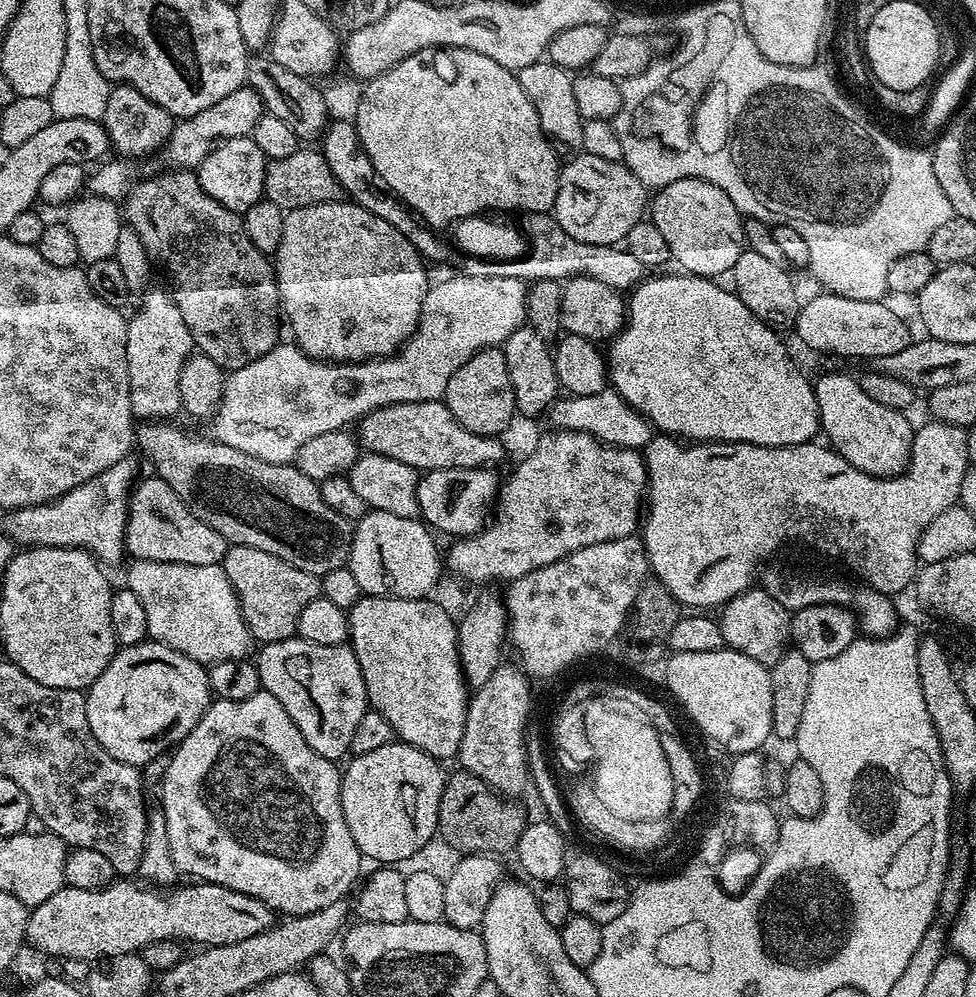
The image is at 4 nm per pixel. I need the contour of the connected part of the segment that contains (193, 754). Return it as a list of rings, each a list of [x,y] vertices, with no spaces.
[[[262,690],[254,694],[254,698],[246,698],[242,702],[213,699],[202,714],[198,726],[194,726],[194,730],[190,730],[190,734],[186,734],[186,738],[175,745],[173,752],[176,753],[164,772],[160,802],[164,805],[166,834],[170,834],[170,854],[174,858],[177,873],[184,875],[185,872],[188,876],[196,876],[192,878],[205,884],[221,884],[224,888],[241,892],[250,898],[258,898],[272,909],[273,913],[283,914],[288,918],[308,916],[314,910],[322,910],[322,906],[330,906],[334,902],[344,900],[347,892],[353,891],[354,885],[362,876],[362,857],[354,842],[354,834],[350,834],[350,826],[346,826],[346,818],[342,814],[341,769],[336,769],[337,765],[333,761],[322,758],[322,754],[310,750],[310,742],[302,738],[302,730],[298,730],[298,726],[290,718],[290,714],[286,714],[282,702],[274,698],[274,694]]]

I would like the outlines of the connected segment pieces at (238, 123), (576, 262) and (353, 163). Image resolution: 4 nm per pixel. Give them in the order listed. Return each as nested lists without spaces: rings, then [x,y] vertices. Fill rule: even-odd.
[[[250,87],[234,90],[234,94],[226,94],[214,106],[206,106],[206,110],[198,110],[198,114],[185,116],[175,121],[170,138],[163,145],[164,160],[172,170],[195,170],[201,162],[214,150],[222,140],[251,136],[260,116],[265,115],[264,103]]]
[[[525,212],[519,220],[518,228],[527,241],[527,251],[516,260],[505,260],[508,268],[496,268],[496,272],[508,272],[506,278],[518,278],[525,282],[542,279],[563,282],[574,276],[589,276],[598,278],[598,282],[606,282],[606,286],[621,294],[627,293],[645,279],[644,264],[638,262],[638,258],[634,258],[634,254],[630,254],[623,246],[578,242],[578,238],[570,238],[570,234],[562,230],[555,215],[547,212]]]
[[[333,119],[328,127],[324,129],[322,137],[322,151],[326,162],[330,166],[330,170],[334,170],[334,178],[338,178],[338,182],[344,188],[345,197],[351,203],[362,206],[366,210],[370,210],[370,214],[374,214],[383,221],[390,222],[392,228],[402,233],[405,238],[418,249],[421,257],[428,262],[444,262],[449,259],[447,246],[437,237],[439,236],[433,229],[424,225],[413,213],[405,208],[396,197],[387,194],[380,177],[377,176],[374,166],[370,162],[370,158],[366,154],[366,150],[362,146],[362,142],[356,133],[356,125],[351,119],[336,120]]]

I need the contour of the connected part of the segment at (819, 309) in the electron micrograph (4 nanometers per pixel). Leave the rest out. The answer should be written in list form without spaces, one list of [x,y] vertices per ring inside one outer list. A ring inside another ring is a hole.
[[[819,294],[813,300],[805,299],[800,305],[800,313],[796,319],[794,335],[808,348],[816,352],[825,352],[828,356],[885,356],[886,354],[898,354],[910,343],[908,328],[904,320],[892,308],[887,308],[887,303],[878,300],[855,300],[845,296],[831,294]]]

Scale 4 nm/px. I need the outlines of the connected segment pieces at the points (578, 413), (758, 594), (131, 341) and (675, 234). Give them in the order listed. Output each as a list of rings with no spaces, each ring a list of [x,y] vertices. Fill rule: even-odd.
[[[605,386],[598,394],[569,395],[567,398],[557,399],[550,409],[551,416],[553,429],[563,430],[569,434],[585,432],[603,444],[611,444],[613,448],[642,450],[654,435],[654,429],[647,418],[626,403],[611,386]]]
[[[753,586],[741,596],[734,597],[730,603],[723,605],[720,614],[718,623],[727,647],[765,666],[774,665],[783,658],[792,634],[790,609],[782,606],[782,602],[775,600],[763,587]]]
[[[149,287],[140,309],[127,317],[126,370],[133,417],[144,422],[164,422],[181,411],[178,382],[182,366],[193,355],[192,331],[182,318],[182,310],[172,301],[171,291]]]
[[[679,180],[659,189],[650,200],[650,219],[666,238],[672,260],[693,276],[720,278],[723,272],[731,273],[734,262],[746,250],[740,211],[718,186],[705,180]]]

